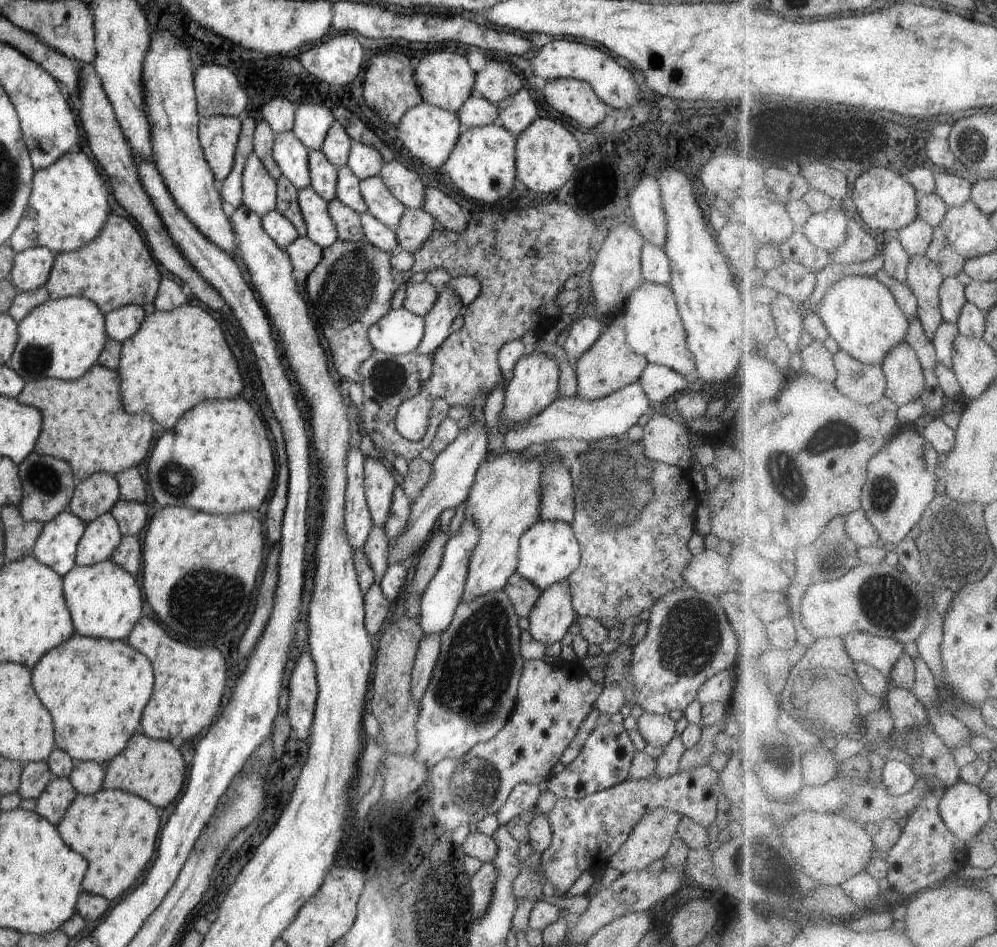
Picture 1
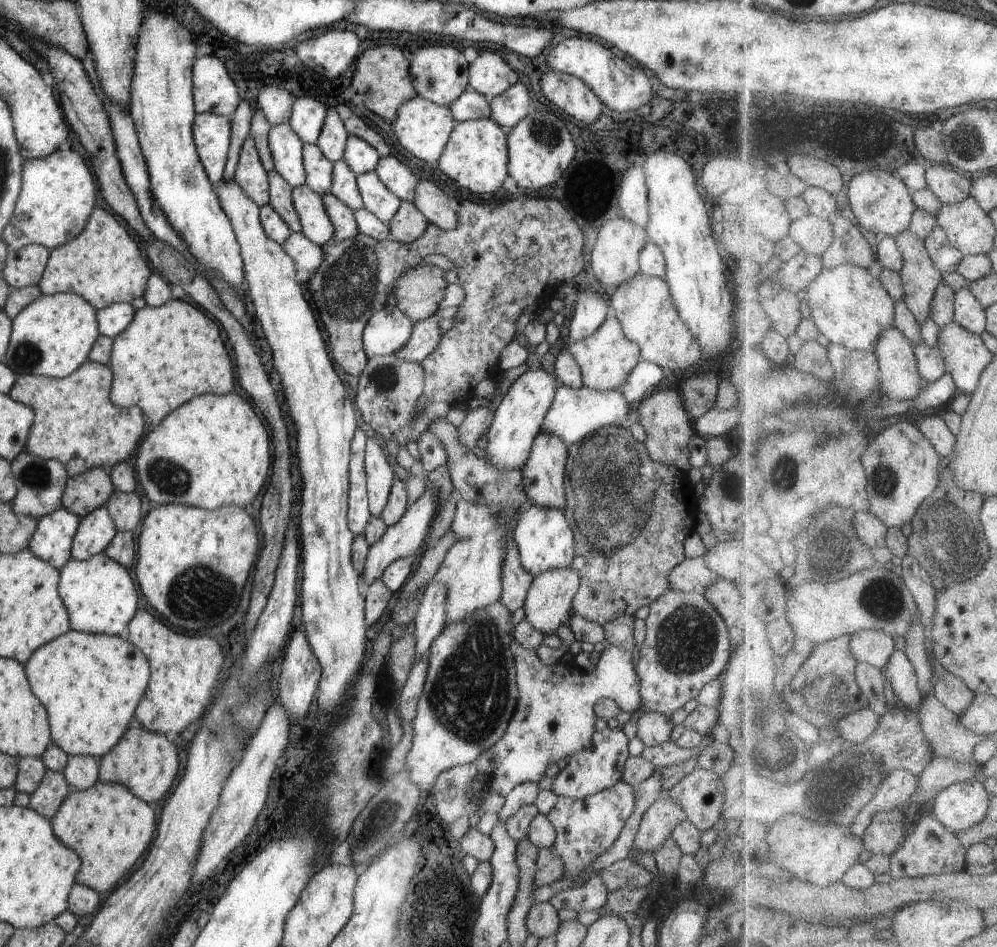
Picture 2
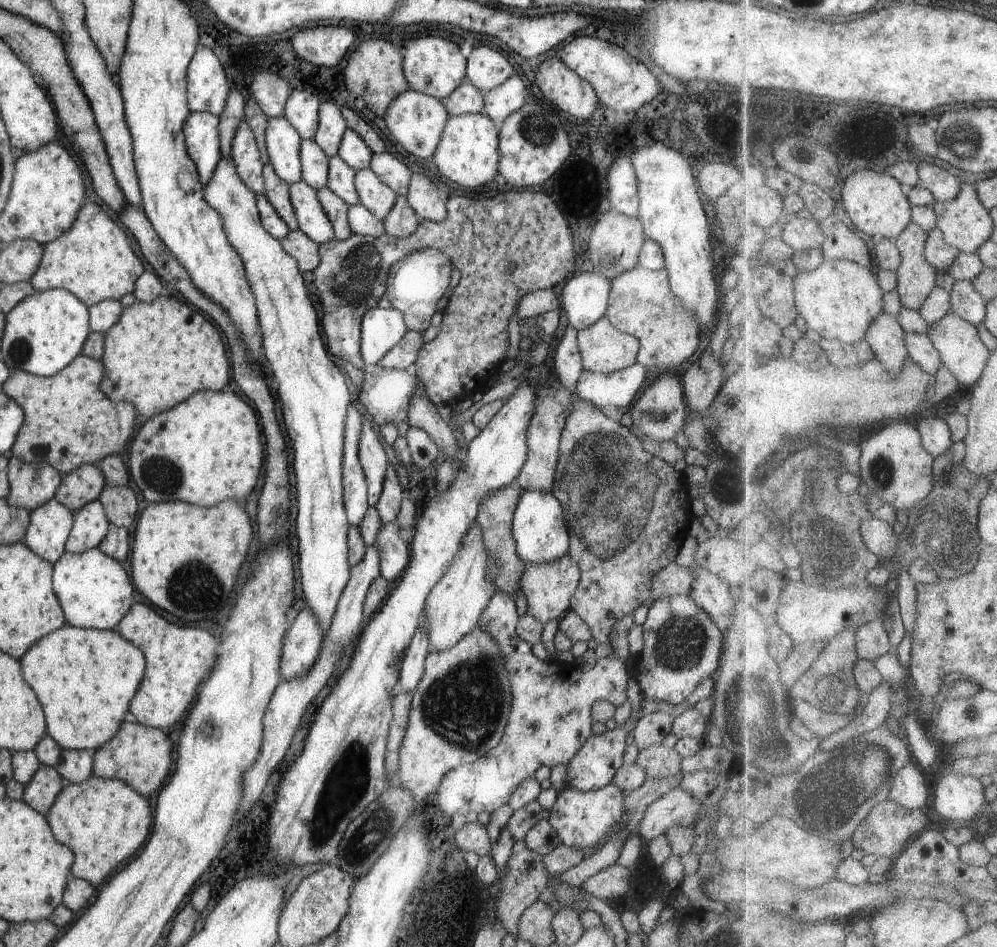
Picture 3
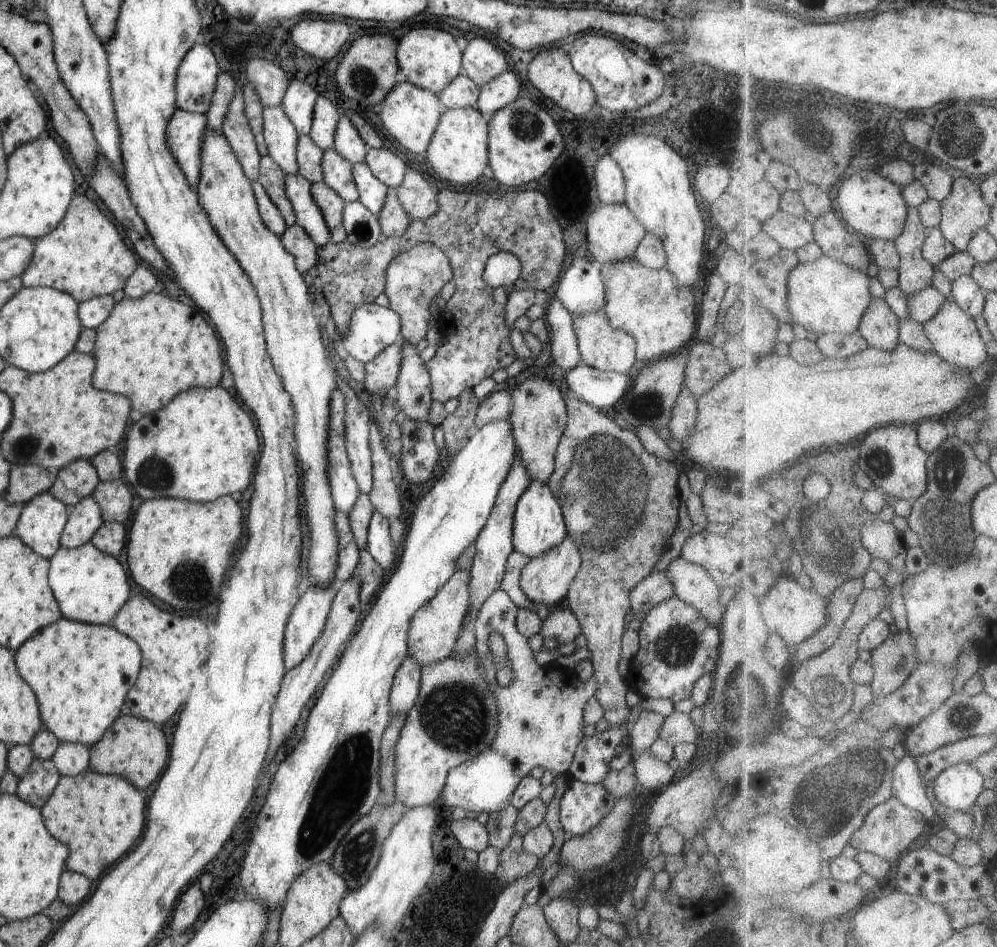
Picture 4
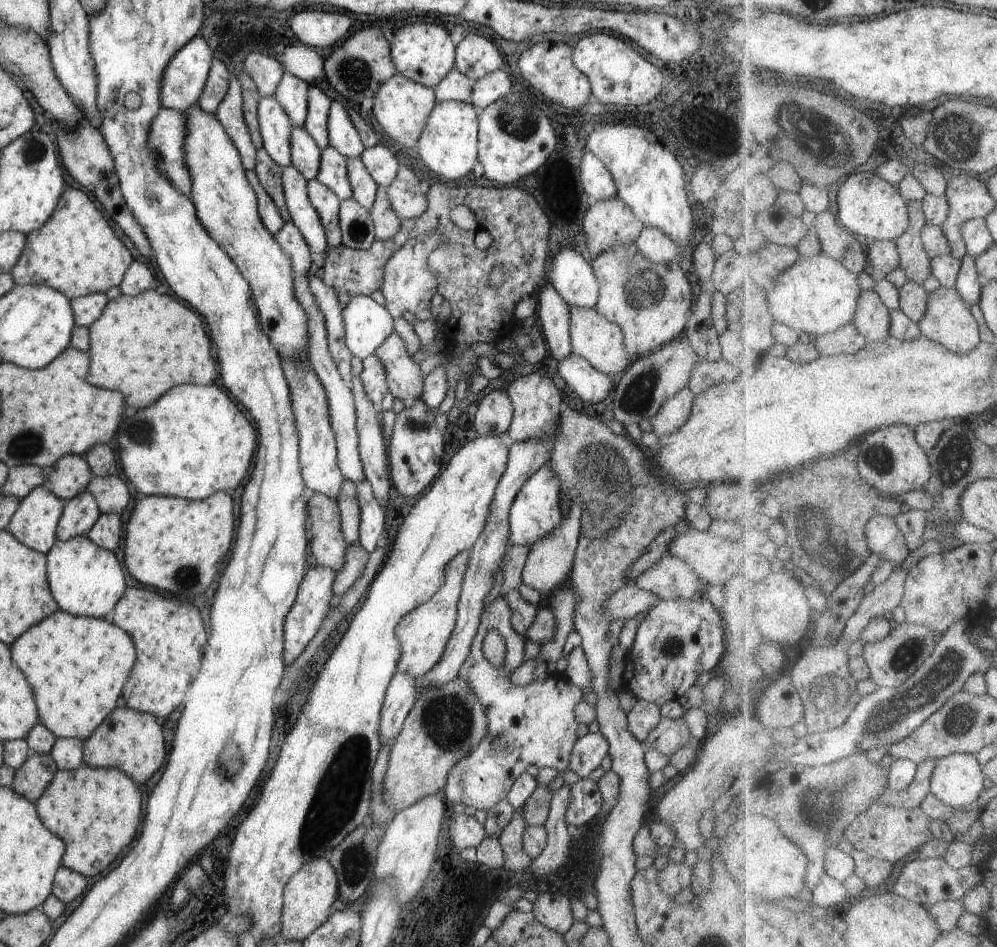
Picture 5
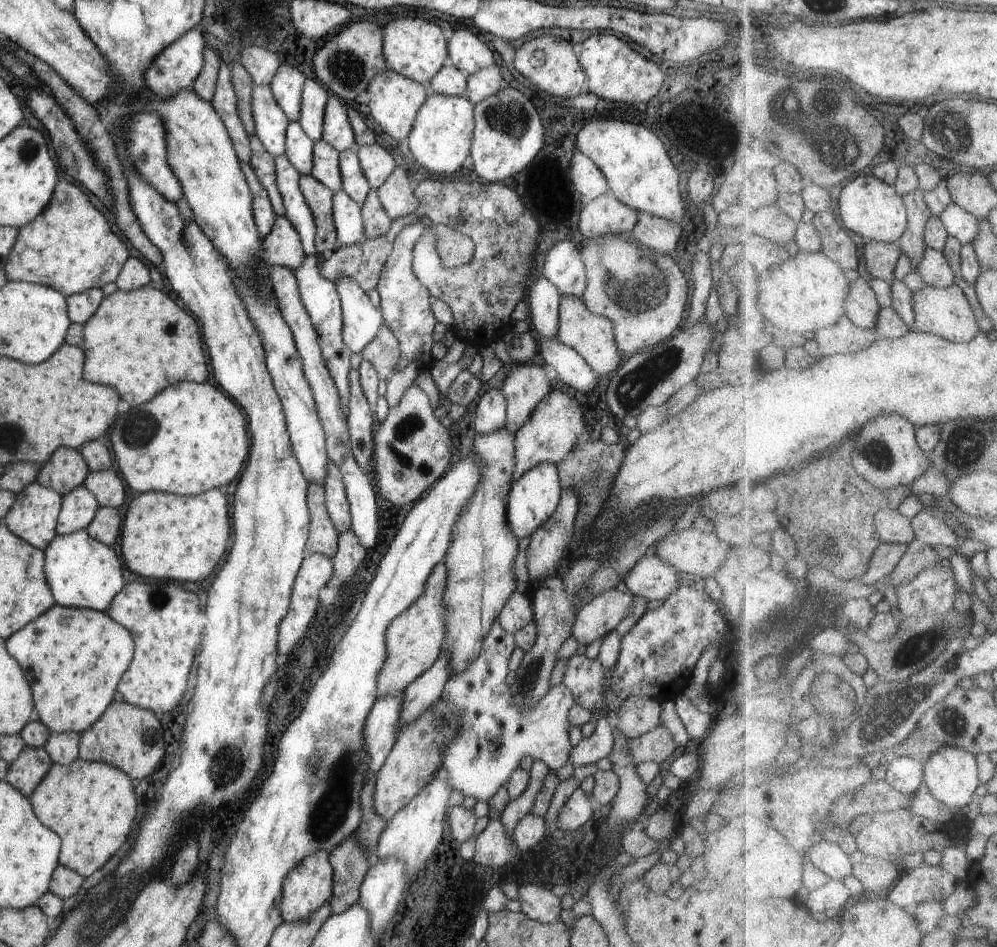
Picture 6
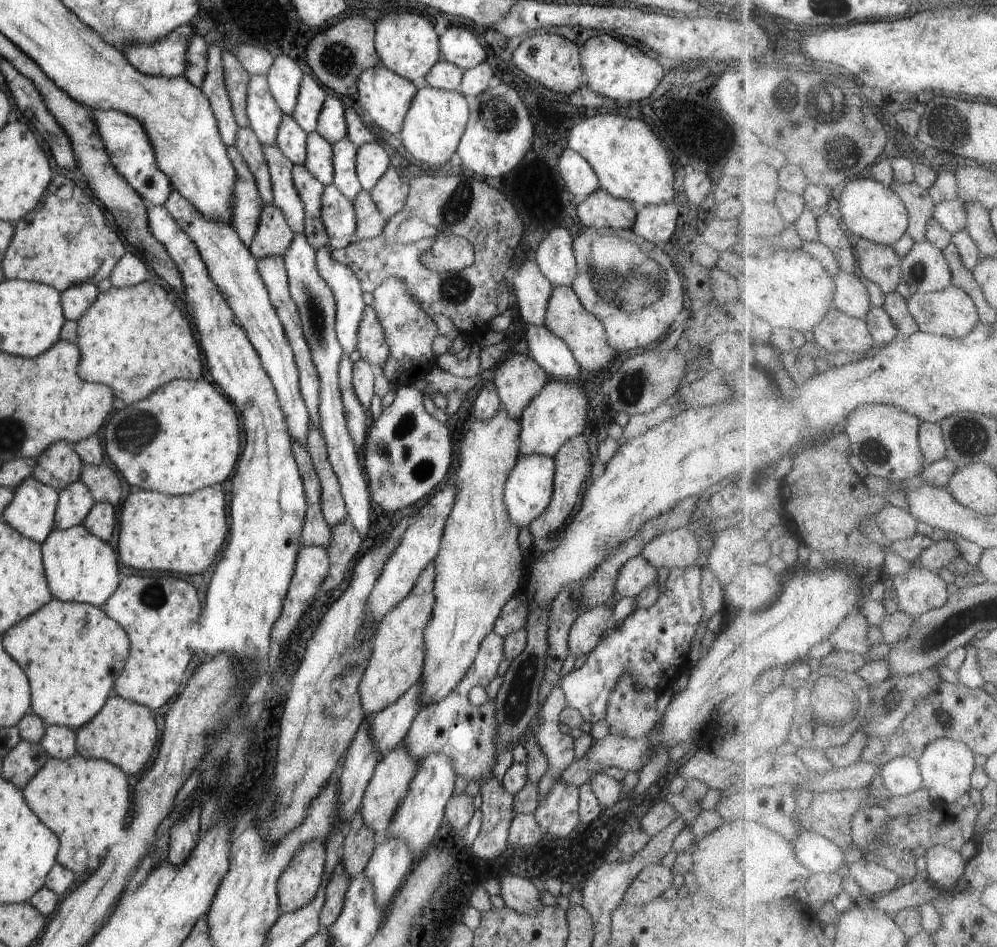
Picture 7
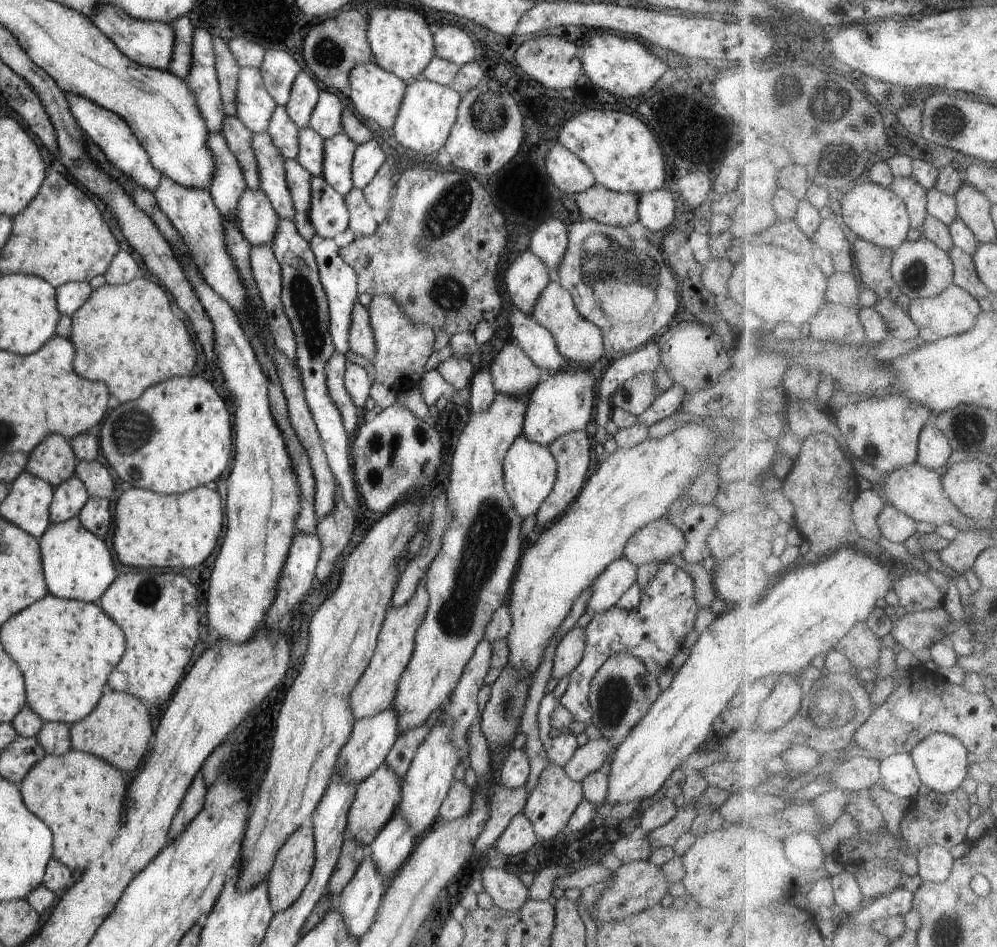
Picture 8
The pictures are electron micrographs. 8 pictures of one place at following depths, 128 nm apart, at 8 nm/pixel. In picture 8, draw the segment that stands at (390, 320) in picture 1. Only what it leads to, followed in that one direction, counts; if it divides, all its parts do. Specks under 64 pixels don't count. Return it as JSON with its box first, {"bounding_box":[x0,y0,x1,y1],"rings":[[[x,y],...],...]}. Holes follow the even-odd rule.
{"bounding_box":[308,235,360,354],"rings":[[[314,235],[309,238],[308,242],[314,253],[319,270],[319,279],[328,301],[331,341],[333,342],[335,352],[346,354],[349,350],[351,312],[360,295],[357,289],[358,279],[356,271],[349,264],[346,264],[345,260],[342,260],[339,247],[333,238],[329,239],[328,237]]]}

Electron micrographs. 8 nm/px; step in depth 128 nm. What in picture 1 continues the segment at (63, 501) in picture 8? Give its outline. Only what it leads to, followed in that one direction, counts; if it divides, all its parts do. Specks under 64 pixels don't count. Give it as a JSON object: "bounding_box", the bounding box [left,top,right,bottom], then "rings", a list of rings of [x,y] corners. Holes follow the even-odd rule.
{"bounding_box":[76,511,122,565],"rings":[[[110,511],[86,523],[76,549],[76,565],[93,565],[109,558],[120,544],[122,534]]]}

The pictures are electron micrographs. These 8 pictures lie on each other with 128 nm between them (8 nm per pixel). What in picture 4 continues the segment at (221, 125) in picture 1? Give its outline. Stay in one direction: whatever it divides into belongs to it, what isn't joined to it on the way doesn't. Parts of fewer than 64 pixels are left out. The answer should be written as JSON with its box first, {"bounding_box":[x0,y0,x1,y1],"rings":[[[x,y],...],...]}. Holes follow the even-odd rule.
{"bounding_box":[166,110,208,190],"rings":[[[176,110],[172,120],[166,126],[166,140],[168,148],[174,154],[174,159],[184,176],[188,178],[188,184],[193,190],[200,182],[200,170],[202,170],[202,142],[204,134],[208,132],[208,120],[205,114],[195,114]]]}

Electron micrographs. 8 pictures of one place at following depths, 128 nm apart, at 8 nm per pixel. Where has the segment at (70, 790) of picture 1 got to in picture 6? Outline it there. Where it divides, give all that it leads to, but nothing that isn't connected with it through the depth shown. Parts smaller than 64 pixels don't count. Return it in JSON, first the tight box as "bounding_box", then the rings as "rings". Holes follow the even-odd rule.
{"bounding_box":[5,747,53,798],"rings":[[[26,747],[22,750],[22,754],[9,765],[5,782],[29,798],[53,763],[48,752],[42,747]]]}

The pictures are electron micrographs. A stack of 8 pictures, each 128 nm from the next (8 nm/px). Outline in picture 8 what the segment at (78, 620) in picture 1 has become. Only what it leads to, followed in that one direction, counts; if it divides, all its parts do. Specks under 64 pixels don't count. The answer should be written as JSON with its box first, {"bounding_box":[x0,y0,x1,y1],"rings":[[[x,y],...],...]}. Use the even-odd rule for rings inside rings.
{"bounding_box":[39,518,118,603],"rings":[[[76,518],[52,524],[39,536],[43,575],[49,593],[61,599],[95,603],[118,576],[104,539],[86,530]]]}

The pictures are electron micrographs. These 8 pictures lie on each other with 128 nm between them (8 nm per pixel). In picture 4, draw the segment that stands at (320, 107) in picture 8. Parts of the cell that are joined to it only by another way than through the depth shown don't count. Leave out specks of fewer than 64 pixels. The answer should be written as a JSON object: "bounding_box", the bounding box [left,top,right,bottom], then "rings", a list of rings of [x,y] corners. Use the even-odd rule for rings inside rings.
{"bounding_box":[333,114,369,165],"rings":[[[341,114],[336,128],[333,149],[352,165],[365,163],[366,154],[369,152],[368,146],[344,114]]]}

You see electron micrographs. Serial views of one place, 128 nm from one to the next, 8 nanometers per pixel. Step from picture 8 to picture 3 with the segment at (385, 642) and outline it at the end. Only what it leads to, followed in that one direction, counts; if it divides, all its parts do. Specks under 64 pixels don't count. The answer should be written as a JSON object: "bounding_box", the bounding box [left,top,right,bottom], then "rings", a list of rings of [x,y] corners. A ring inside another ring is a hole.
{"bounding_box":[422,520,497,652],"rings":[[[477,520],[470,526],[466,536],[462,538],[460,550],[444,576],[432,586],[427,604],[422,612],[422,621],[428,618],[428,638],[430,638],[429,652],[448,650],[458,644],[474,626],[478,625],[484,608],[488,606],[490,598],[494,596],[497,587],[488,578],[488,550],[484,544],[482,528]]]}

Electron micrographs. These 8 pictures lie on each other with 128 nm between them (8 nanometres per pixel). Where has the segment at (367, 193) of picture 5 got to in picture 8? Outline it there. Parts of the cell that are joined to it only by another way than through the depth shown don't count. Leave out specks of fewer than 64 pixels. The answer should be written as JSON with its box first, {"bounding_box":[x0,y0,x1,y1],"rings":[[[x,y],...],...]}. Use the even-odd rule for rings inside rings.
{"bounding_box":[322,133,357,196],"rings":[[[338,133],[324,141],[322,176],[336,192],[346,196],[353,186],[351,166],[357,144],[346,133]]]}

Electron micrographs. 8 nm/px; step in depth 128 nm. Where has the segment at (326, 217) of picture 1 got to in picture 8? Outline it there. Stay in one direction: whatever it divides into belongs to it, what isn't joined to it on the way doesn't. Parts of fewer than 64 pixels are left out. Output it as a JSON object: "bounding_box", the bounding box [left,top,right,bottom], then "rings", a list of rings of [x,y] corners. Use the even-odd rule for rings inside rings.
{"bounding_box":[251,132,295,220],"rings":[[[267,132],[253,133],[251,147],[259,172],[259,188],[264,191],[280,219],[293,220],[295,210],[286,184],[285,158]]]}

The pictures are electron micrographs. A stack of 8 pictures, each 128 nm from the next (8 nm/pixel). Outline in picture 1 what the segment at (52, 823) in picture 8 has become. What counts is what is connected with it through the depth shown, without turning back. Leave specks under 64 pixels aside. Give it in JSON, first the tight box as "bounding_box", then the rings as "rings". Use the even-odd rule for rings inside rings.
{"bounding_box":[57,787,160,902],"rings":[[[102,787],[91,795],[77,793],[57,824],[57,831],[74,852],[88,860],[83,890],[112,902],[131,890],[152,860],[160,834],[160,810],[129,792]]]}

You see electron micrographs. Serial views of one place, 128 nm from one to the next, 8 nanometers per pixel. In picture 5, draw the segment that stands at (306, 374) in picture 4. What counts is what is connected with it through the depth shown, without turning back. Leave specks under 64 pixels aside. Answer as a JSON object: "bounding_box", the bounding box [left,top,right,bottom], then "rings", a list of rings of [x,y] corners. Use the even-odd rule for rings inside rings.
{"bounding_box":[182,106,310,364],"rings":[[[200,106],[188,108],[185,114],[188,116],[188,132],[182,146],[184,162],[192,178],[189,196],[194,202],[196,216],[250,284],[262,331],[270,338],[279,356],[286,360],[302,356],[310,364],[308,314],[294,294],[292,260],[260,220],[257,197],[246,179],[247,171],[240,154],[214,114],[204,112]]]}

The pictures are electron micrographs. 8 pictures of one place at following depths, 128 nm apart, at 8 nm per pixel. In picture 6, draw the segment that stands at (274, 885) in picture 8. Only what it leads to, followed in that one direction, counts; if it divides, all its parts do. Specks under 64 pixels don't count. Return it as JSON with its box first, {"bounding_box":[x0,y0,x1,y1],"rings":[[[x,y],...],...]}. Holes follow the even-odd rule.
{"bounding_box":[280,851,333,921],"rings":[[[316,851],[302,859],[283,880],[280,914],[284,921],[306,920],[320,906],[326,904],[332,894],[333,868],[328,860],[329,851]]]}

